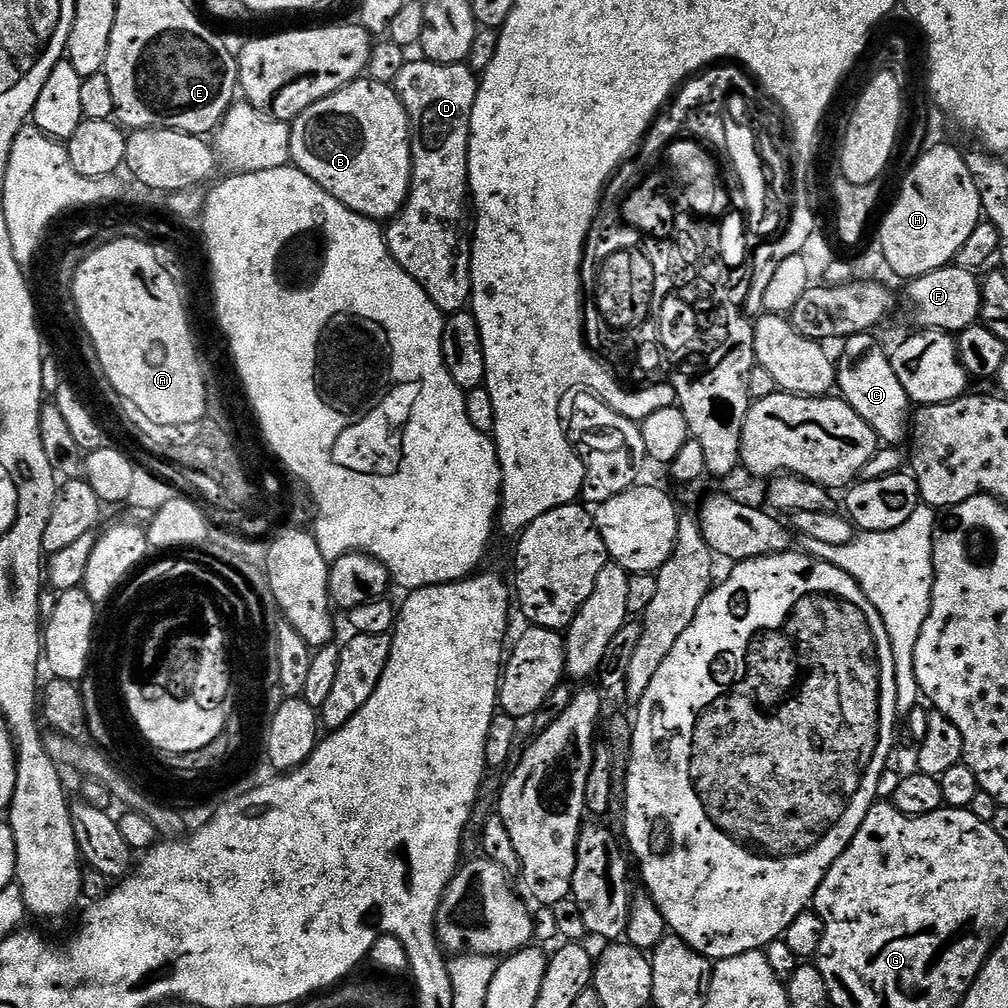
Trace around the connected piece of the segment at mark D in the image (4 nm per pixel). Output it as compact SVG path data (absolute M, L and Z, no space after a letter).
M409 59L394 85L412 128L412 185L408 201L387 221L384 241L390 254L445 314L463 312L472 299L472 237L468 191L470 118L477 73L462 64Z

